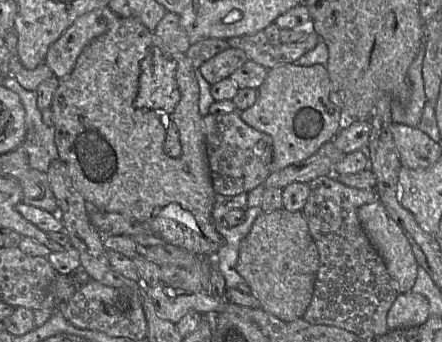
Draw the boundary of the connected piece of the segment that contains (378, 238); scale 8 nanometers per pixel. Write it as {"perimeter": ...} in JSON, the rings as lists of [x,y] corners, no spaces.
{"perimeter":[[[379,200],[362,205],[358,208],[357,213],[359,222],[368,240],[387,267],[387,271],[392,279],[392,286],[399,294],[410,292],[415,284],[419,265],[402,228],[389,216]]]}

